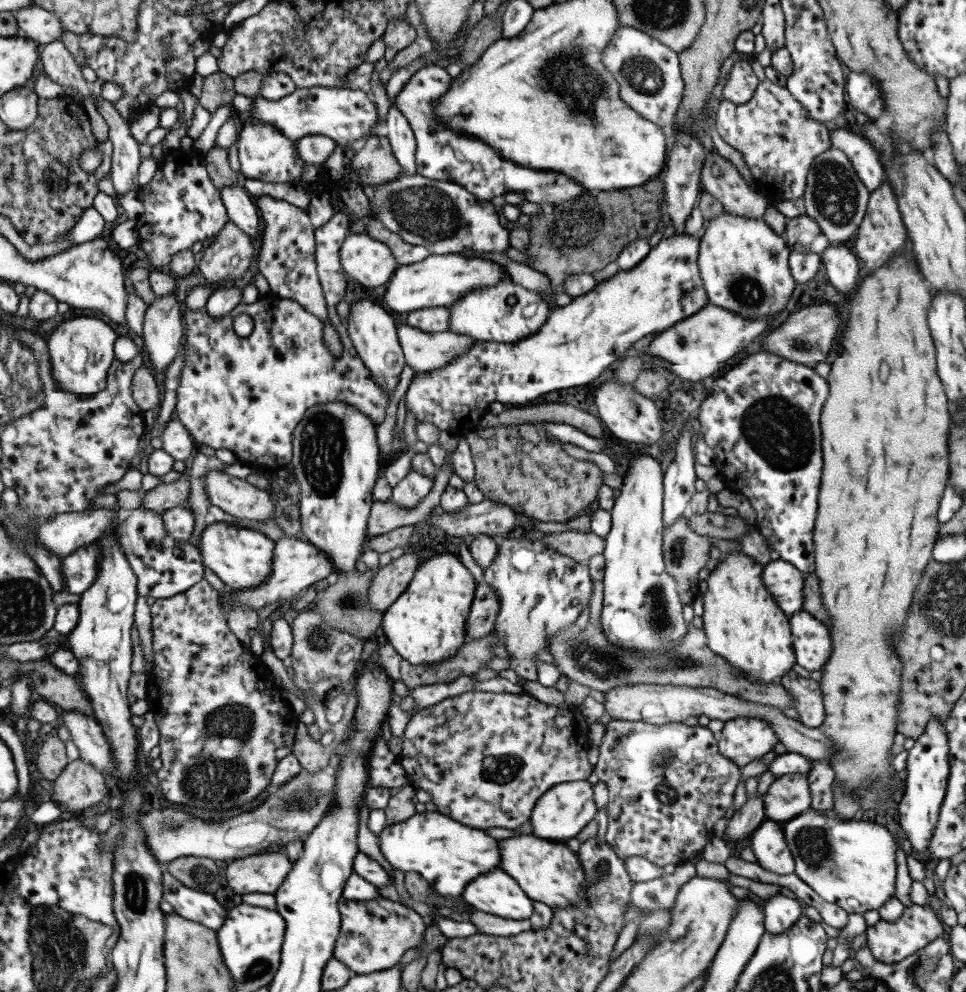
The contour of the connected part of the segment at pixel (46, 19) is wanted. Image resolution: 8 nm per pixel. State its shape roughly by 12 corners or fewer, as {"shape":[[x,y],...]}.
{"shape":[[33,4],[14,11],[23,37],[44,45],[62,40],[63,25]]}

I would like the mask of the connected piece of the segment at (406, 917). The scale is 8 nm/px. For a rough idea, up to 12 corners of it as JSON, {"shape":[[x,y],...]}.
{"shape":[[390,899],[338,903],[333,957],[355,974],[389,970],[427,921]]}

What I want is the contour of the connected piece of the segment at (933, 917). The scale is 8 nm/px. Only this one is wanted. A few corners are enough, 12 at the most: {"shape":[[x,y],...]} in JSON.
{"shape":[[928,903],[867,928],[876,961],[894,964],[946,935]]}

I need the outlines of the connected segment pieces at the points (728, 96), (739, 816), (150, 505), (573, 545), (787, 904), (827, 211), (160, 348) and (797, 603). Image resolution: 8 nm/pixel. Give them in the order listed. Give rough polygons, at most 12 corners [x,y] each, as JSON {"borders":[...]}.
{"borders":[[[735,55],[723,100],[746,104],[758,87],[752,62]],[[764,795],[727,820],[723,840],[742,840],[767,820]],[[189,472],[153,490],[142,507],[158,514],[181,506],[190,493]],[[574,530],[541,542],[581,563],[603,553],[604,538]],[[778,892],[765,900],[766,931],[784,933],[802,916],[798,899]],[[840,148],[814,158],[802,196],[832,244],[850,239],[869,190]],[[174,294],[146,306],[143,342],[156,371],[184,343]],[[782,559],[762,582],[787,616],[803,611],[804,576]]]}

